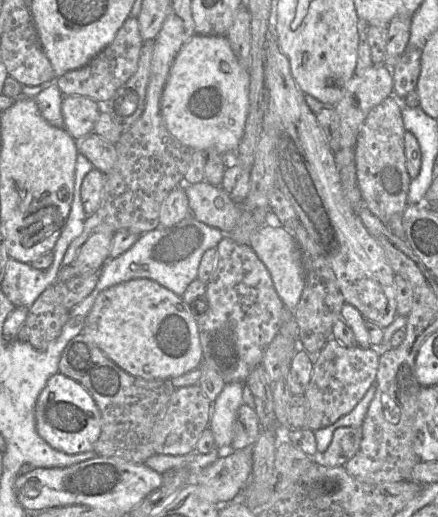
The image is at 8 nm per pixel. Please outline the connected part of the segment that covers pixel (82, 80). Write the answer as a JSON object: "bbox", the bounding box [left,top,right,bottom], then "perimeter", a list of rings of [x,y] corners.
{"bbox":[56,16,144,103],"perimeter":[[[130,16],[120,27],[111,44],[85,66],[56,77],[56,85],[64,96],[80,95],[98,103],[106,103],[137,71],[143,45],[144,40],[140,34],[138,18]]]}

